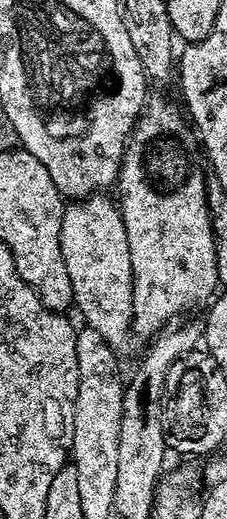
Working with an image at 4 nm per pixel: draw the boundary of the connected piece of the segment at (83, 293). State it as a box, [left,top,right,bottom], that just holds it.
[59,193,133,353]

